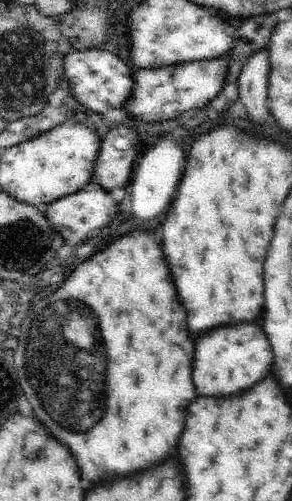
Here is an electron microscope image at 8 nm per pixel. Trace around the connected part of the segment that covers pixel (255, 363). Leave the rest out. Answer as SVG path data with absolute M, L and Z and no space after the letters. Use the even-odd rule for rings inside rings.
M257 322L217 328L201 336L195 344L193 384L199 396L231 396L249 390L255 382L269 374L273 366L273 350Z

